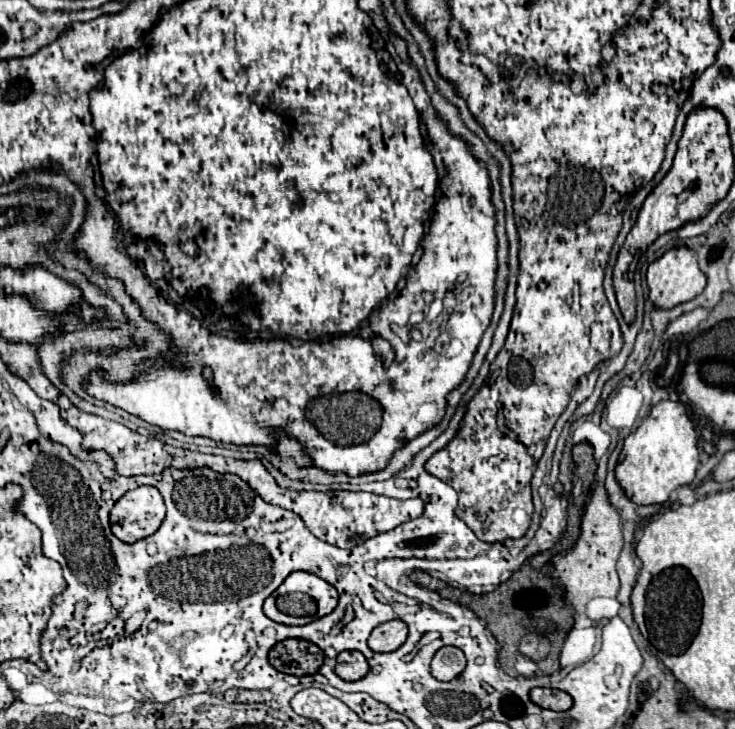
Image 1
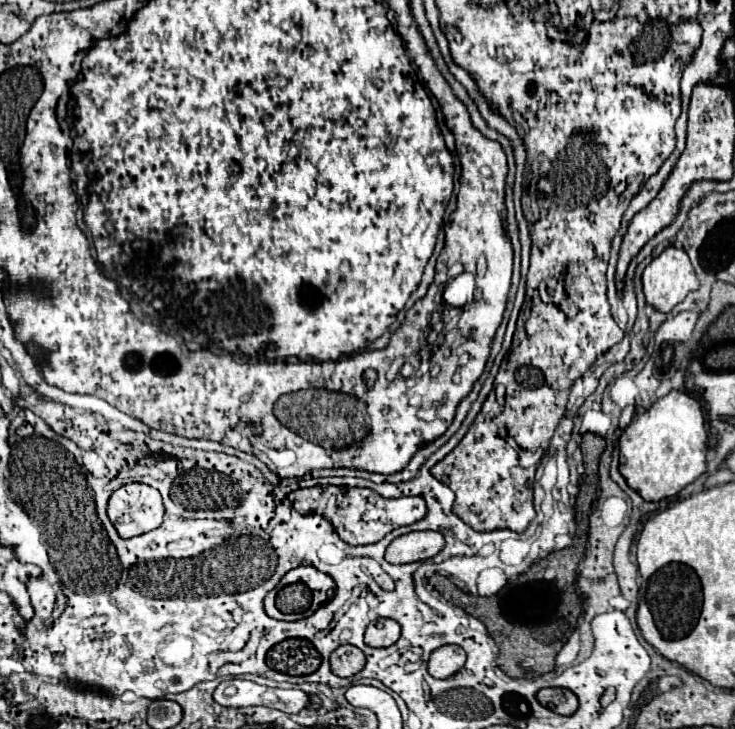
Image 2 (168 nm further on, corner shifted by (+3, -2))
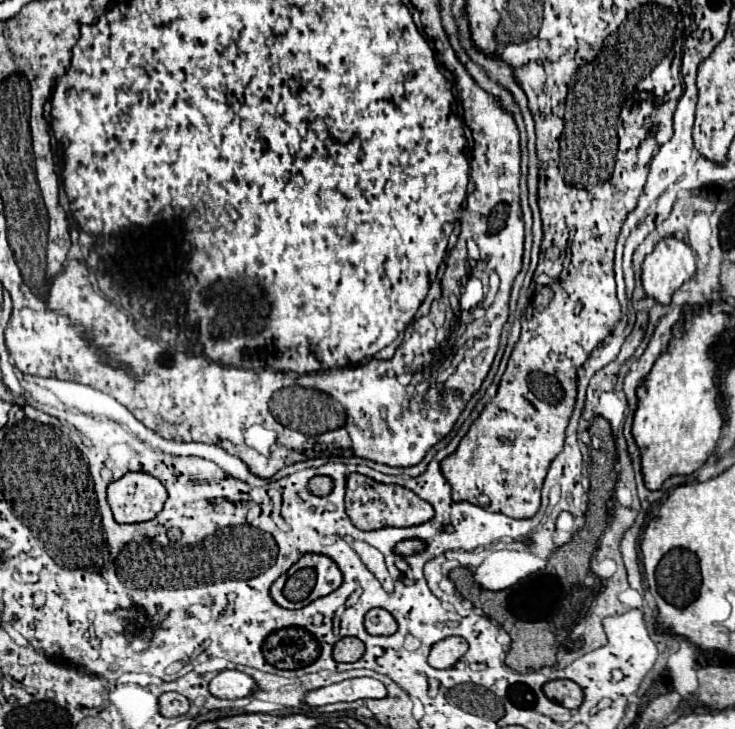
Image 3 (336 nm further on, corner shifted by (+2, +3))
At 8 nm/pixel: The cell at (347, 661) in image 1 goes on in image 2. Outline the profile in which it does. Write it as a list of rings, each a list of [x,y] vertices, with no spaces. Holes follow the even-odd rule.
[[[345,644],[331,654],[331,672],[341,678],[355,676],[357,672],[363,670],[363,666],[365,666],[365,654],[355,646]]]

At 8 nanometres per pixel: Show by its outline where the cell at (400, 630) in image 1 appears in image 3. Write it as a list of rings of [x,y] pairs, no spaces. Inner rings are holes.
[[[370,609],[364,617],[364,627],[370,635],[392,635],[398,629],[398,623],[386,609]]]

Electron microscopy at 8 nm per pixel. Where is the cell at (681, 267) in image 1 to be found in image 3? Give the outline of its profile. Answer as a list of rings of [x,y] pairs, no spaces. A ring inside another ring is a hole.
[[[666,237],[656,243],[642,265],[642,283],[646,295],[668,305],[674,291],[680,289],[696,273],[696,257],[692,249],[676,237]]]

